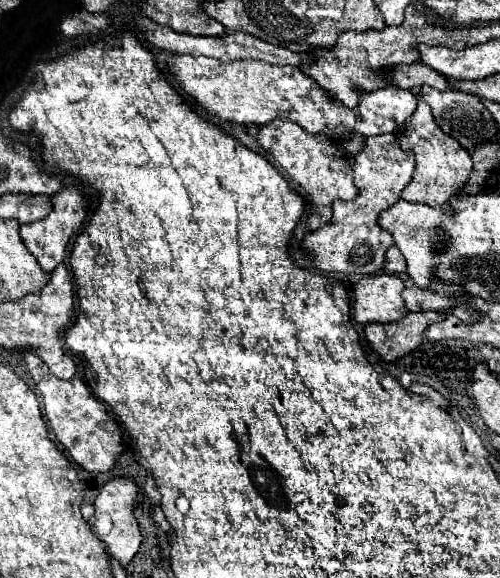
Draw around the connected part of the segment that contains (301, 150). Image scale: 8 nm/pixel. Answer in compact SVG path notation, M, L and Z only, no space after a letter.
M273 120L271 124L261 126L257 142L307 192L311 208L305 224L309 230L321 228L331 220L331 202L335 198L351 200L357 196L357 186L353 182L353 158L335 140L327 136L309 136L303 128L299 128L299 124L289 120Z

